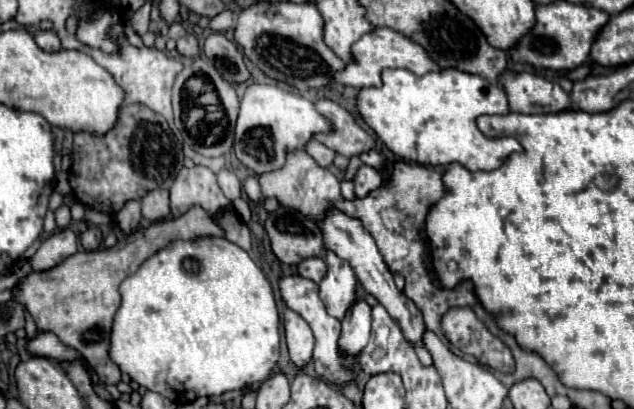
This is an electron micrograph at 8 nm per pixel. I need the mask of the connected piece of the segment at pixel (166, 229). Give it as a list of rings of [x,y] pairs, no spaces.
[[[192,207],[178,219],[164,219],[164,221],[152,223],[146,229],[130,233],[112,249],[82,251],[64,259],[54,269],[30,273],[20,283],[16,301],[22,303],[30,311],[40,331],[50,331],[64,345],[80,351],[82,357],[88,361],[88,365],[96,371],[100,383],[118,385],[120,369],[108,357],[108,349],[110,349],[112,319],[120,307],[120,293],[118,293],[120,283],[128,275],[132,275],[150,255],[154,255],[162,247],[168,247],[172,241],[178,241],[178,239],[194,241],[198,237],[224,237],[224,231],[210,213],[202,211],[202,207]]]

